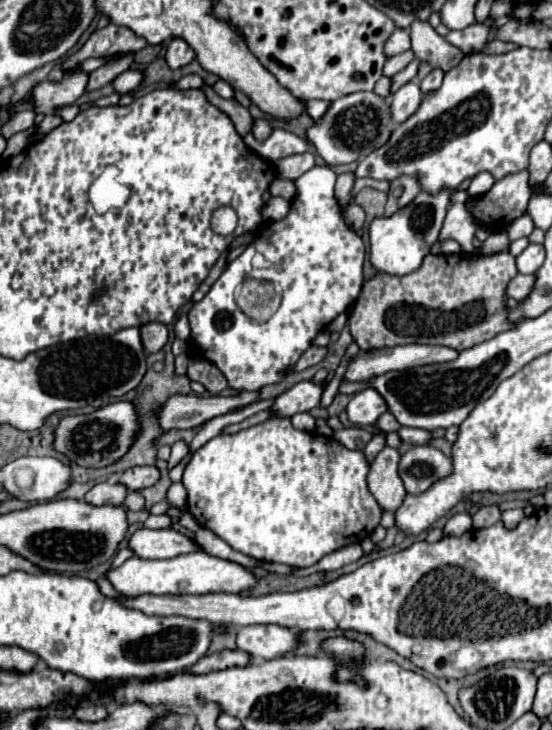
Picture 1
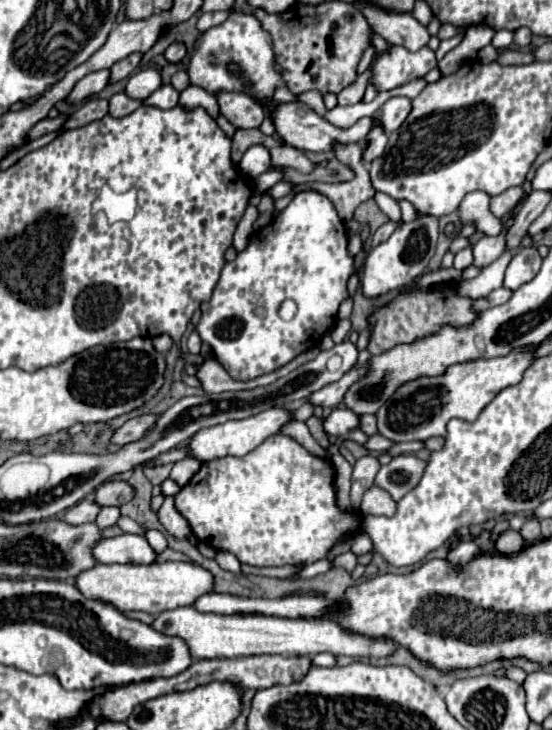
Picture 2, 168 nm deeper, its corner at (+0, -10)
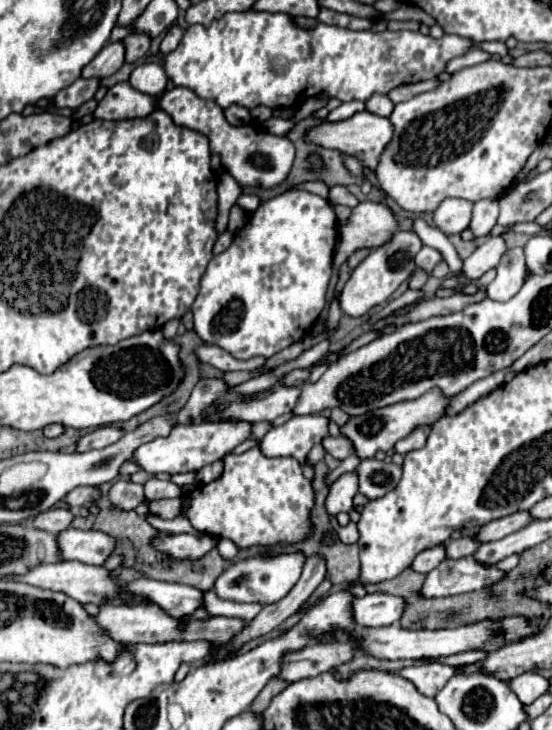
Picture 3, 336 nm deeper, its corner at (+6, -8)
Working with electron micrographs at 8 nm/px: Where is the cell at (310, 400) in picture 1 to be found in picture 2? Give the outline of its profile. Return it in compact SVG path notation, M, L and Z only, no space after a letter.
M262 411L262 415L252 415L250 419L240 419L238 423L222 423L222 427L204 427L196 431L188 443L188 455L200 463L208 463L226 455L242 457L258 447L270 435L276 435L284 423L292 419L290 411Z

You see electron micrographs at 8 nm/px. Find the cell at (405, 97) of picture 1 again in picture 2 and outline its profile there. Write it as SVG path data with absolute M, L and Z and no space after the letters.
M392 97L392 99L388 99L382 105L380 121L382 121L384 129L388 133L392 133L392 131L396 131L404 123L408 113L410 113L410 99L406 99L406 97Z

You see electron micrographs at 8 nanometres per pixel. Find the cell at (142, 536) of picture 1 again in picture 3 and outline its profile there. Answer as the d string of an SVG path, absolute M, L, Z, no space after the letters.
M64 529L58 533L58 547L62 549L62 557L66 561L76 559L88 565L104 565L112 555L116 541L108 537L108 533L100 531L80 531L80 529Z

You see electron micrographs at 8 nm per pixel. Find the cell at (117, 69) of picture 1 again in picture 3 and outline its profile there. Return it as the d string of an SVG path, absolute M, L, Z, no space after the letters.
M132 33L124 39L124 47L126 47L126 63L134 63L136 59L144 57L144 53L148 51L150 47L150 37L148 35L138 35L138 33Z

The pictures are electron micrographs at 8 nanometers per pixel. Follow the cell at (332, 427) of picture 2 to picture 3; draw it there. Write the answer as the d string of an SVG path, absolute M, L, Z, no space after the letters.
M314 413L306 417L292 417L280 427L272 427L260 441L264 455L268 457L294 457L304 463L308 451L314 443L326 439L330 419L326 415Z

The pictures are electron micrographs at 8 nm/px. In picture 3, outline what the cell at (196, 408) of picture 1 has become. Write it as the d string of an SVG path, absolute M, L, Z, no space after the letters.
M106 425L106 427L100 427L88 435L84 435L78 443L78 451L90 451L90 449L102 449L102 447L108 447L112 443L116 443L120 437L124 435L124 429L120 427L114 427L114 425Z

